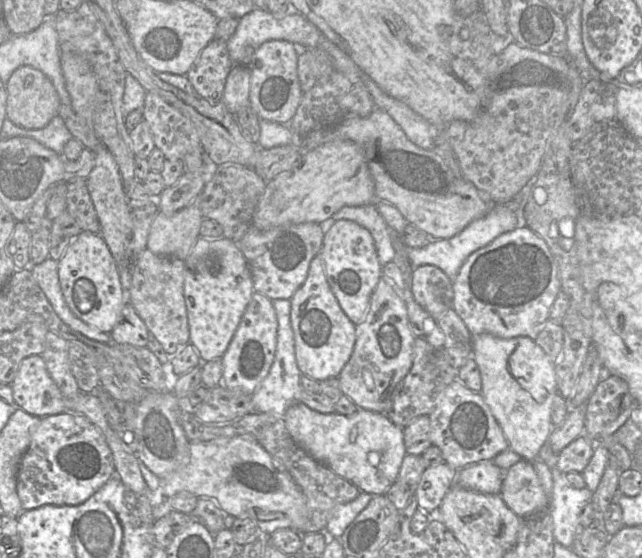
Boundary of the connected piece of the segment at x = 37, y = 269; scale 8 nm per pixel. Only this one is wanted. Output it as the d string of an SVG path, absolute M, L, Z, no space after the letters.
M48 257L42 263L30 265L34 279L41 287L58 316L73 330L102 343L113 343L110 333L105 333L78 318L69 308L62 292L58 261Z

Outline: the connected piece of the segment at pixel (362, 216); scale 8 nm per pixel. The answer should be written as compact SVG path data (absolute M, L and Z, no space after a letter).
M374 203L362 206L345 206L331 219L351 220L366 228L373 237L378 260L382 266L393 261L395 250L392 246L390 228L377 211Z

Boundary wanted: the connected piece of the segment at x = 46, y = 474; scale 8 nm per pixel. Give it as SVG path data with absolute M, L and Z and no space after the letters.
M60 413L41 418L17 471L23 510L43 505L79 505L116 475L111 449L102 431L85 415Z

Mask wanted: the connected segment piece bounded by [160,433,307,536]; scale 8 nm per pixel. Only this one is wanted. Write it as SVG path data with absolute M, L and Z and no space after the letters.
M241 434L234 437L216 438L207 442L191 442L189 461L186 465L160 479L163 494L175 497L180 493L190 493L196 497L213 500L224 512L237 517L253 519L260 531L270 536L279 529L298 531L304 527L307 518L305 498L295 484L285 466L270 455L251 434Z

